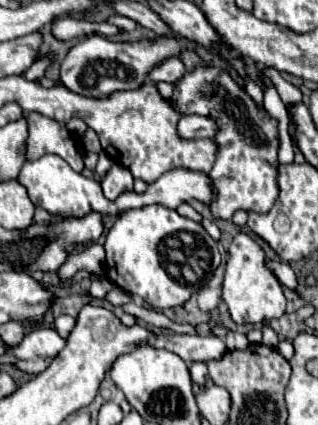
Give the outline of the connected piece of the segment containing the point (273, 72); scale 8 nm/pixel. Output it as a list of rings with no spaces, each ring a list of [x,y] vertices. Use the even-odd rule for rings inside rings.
[[[264,66],[264,74],[266,74],[266,76],[272,80],[272,84],[276,86],[282,102],[288,106],[288,112],[290,112],[290,108],[292,108],[294,104],[300,104],[300,102],[302,102],[302,92],[300,92],[298,88],[294,88],[290,82],[286,82],[276,68]]]

